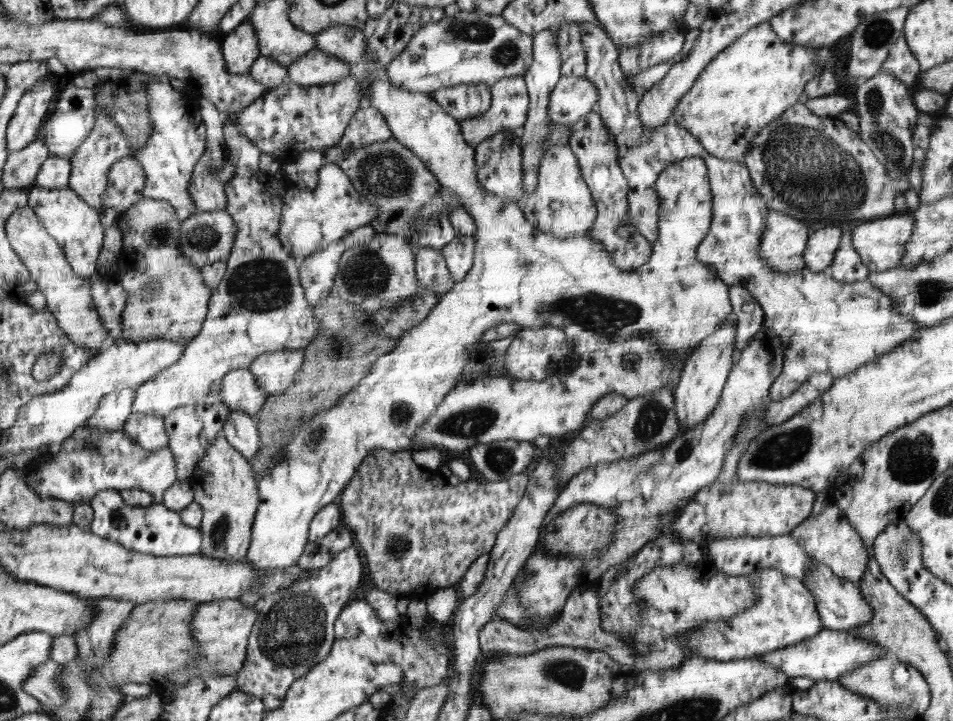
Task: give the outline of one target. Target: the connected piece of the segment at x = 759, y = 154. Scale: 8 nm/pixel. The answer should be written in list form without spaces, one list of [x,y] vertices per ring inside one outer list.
[[[800,103],[792,105],[784,114],[781,114],[774,122],[769,122],[751,141],[751,148],[748,153],[744,154],[743,163],[750,170],[752,181],[754,181],[755,189],[759,191],[764,202],[768,205],[770,211],[785,212],[792,218],[798,220],[860,220],[860,222],[872,221],[878,218],[884,218],[896,213],[894,209],[894,198],[897,194],[904,194],[905,188],[910,186],[908,183],[909,170],[905,170],[905,176],[901,179],[893,179],[885,167],[885,164],[878,162],[876,156],[873,155],[870,147],[859,137],[859,133],[848,129],[844,122],[834,117],[821,117],[814,114],[808,107]]]

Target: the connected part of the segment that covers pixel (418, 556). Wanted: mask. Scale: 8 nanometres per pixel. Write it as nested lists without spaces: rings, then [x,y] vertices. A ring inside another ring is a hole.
[[[376,449],[370,454],[363,464],[359,466],[356,474],[351,478],[347,489],[340,494],[340,503],[342,515],[344,516],[344,524],[353,531],[355,544],[360,545],[364,550],[365,560],[368,561],[368,576],[374,582],[375,588],[388,594],[400,595],[402,597],[412,599],[426,600],[431,594],[438,591],[438,588],[452,587],[452,584],[462,581],[467,570],[475,562],[476,558],[482,557],[483,554],[489,554],[494,548],[494,540],[496,540],[496,532],[500,532],[510,520],[515,512],[516,505],[522,501],[524,494],[527,491],[527,486],[530,484],[532,477],[531,471],[526,469],[520,474],[512,475],[510,478],[499,481],[483,481],[477,482],[468,480],[450,486],[446,477],[442,475],[440,470],[426,469],[418,466],[413,459],[413,453],[406,449]]]

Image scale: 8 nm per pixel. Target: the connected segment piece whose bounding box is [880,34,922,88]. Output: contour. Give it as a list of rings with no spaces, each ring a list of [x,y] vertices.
[[[900,35],[890,47],[887,59],[883,62],[880,71],[891,72],[899,78],[906,86],[911,88],[919,80],[922,73],[918,61],[908,48],[904,35]]]

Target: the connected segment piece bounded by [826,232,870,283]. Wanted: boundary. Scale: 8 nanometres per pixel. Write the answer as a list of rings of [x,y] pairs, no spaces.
[[[850,232],[842,234],[840,244],[834,253],[834,260],[826,272],[838,282],[852,283],[868,280],[870,272],[852,246]]]

